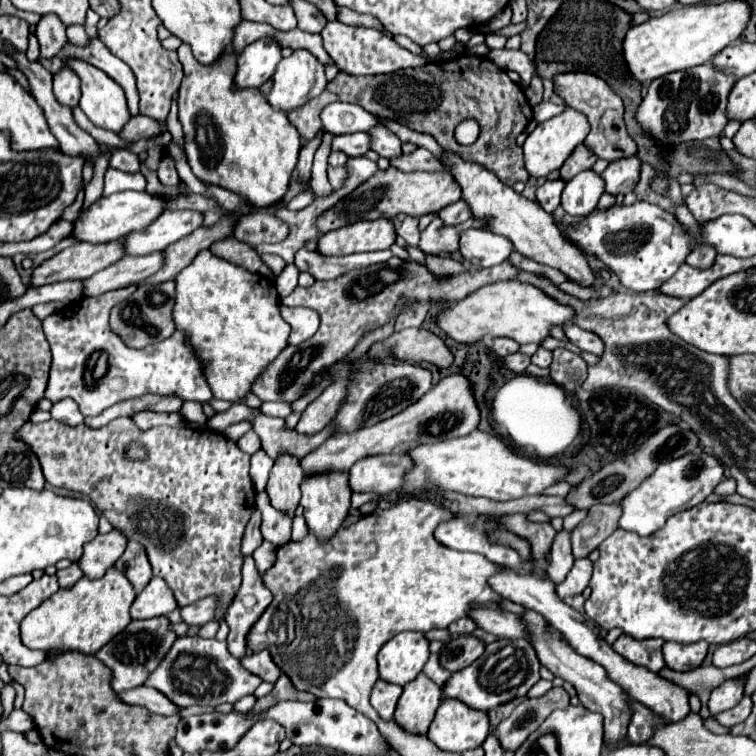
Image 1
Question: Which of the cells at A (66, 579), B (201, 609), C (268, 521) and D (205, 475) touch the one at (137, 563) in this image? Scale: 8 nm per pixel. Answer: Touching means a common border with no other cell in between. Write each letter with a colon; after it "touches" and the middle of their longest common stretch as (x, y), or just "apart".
A: apart
B: apart
C: apart
D: touches (146, 554)

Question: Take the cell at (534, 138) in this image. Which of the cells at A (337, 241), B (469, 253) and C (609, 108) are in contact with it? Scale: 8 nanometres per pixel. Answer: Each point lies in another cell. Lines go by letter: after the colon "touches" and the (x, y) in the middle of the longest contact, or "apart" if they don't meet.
A: apart
B: apart
C: touches (585, 117)

